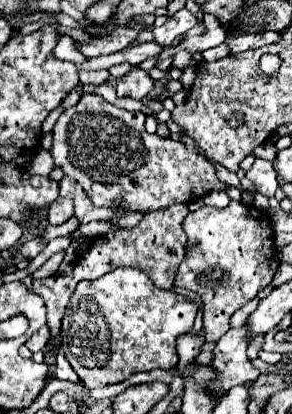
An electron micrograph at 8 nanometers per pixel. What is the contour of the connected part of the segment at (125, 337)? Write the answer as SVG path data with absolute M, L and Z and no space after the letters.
M114 269L106 275L102 275L100 279L96 281L80 281L76 285L76 291L72 293L72 299L70 299L70 305L66 309L66 315L62 319L62 327L60 327L60 351L66 355L68 363L72 365L72 369L78 373L80 381L92 389L92 387L104 387L104 385L110 385L110 383L120 383L120 381L126 381L132 373L140 373L140 371L152 371L152 369L172 369L178 365L178 355L176 355L176 337L186 333L188 329L192 329L194 325L194 317L196 317L196 311L198 311L198 305L192 303L192 301L184 301L180 299L176 293L172 291L164 291L164 289L156 289L154 283L140 271L140 269Z

